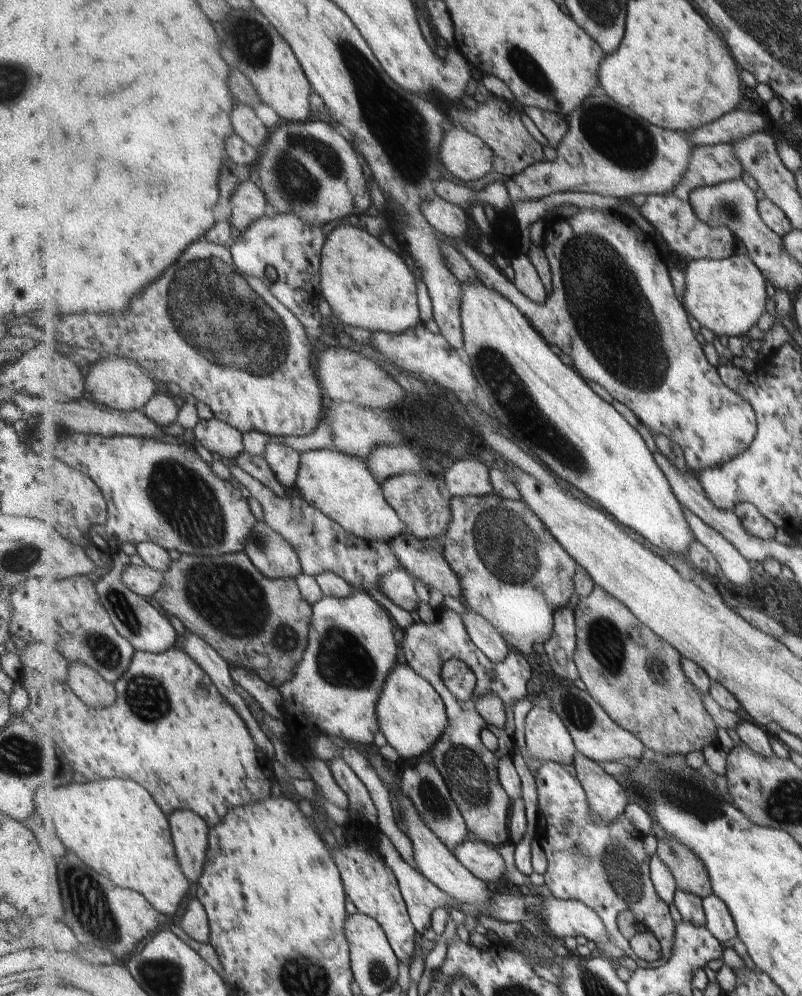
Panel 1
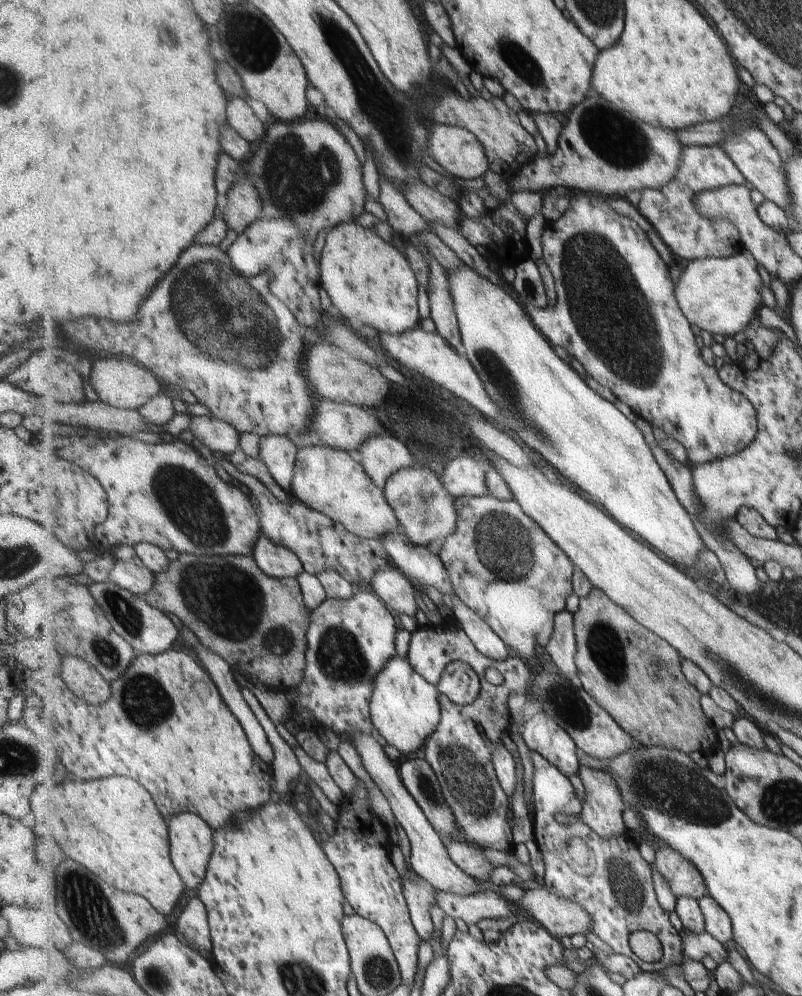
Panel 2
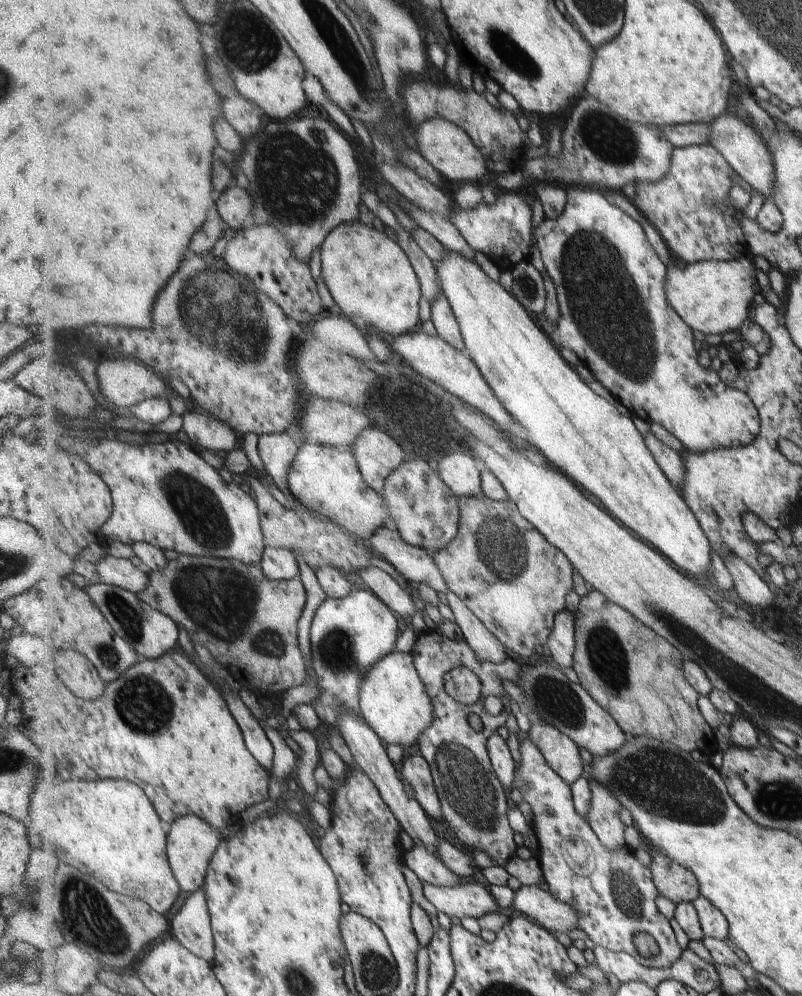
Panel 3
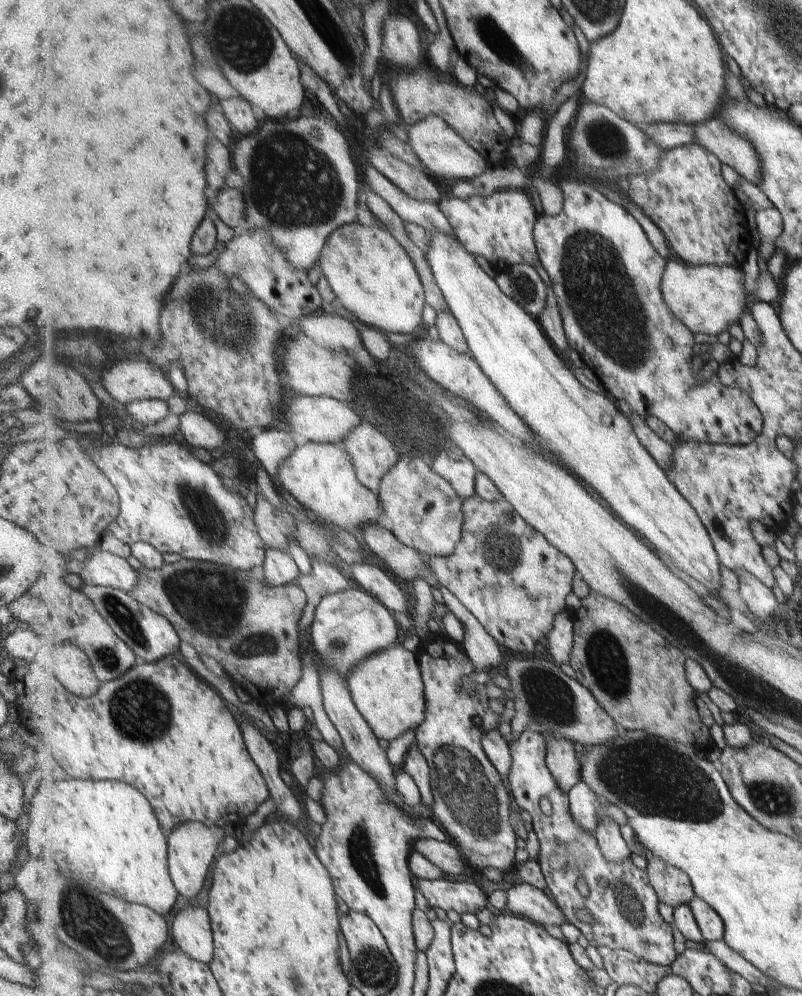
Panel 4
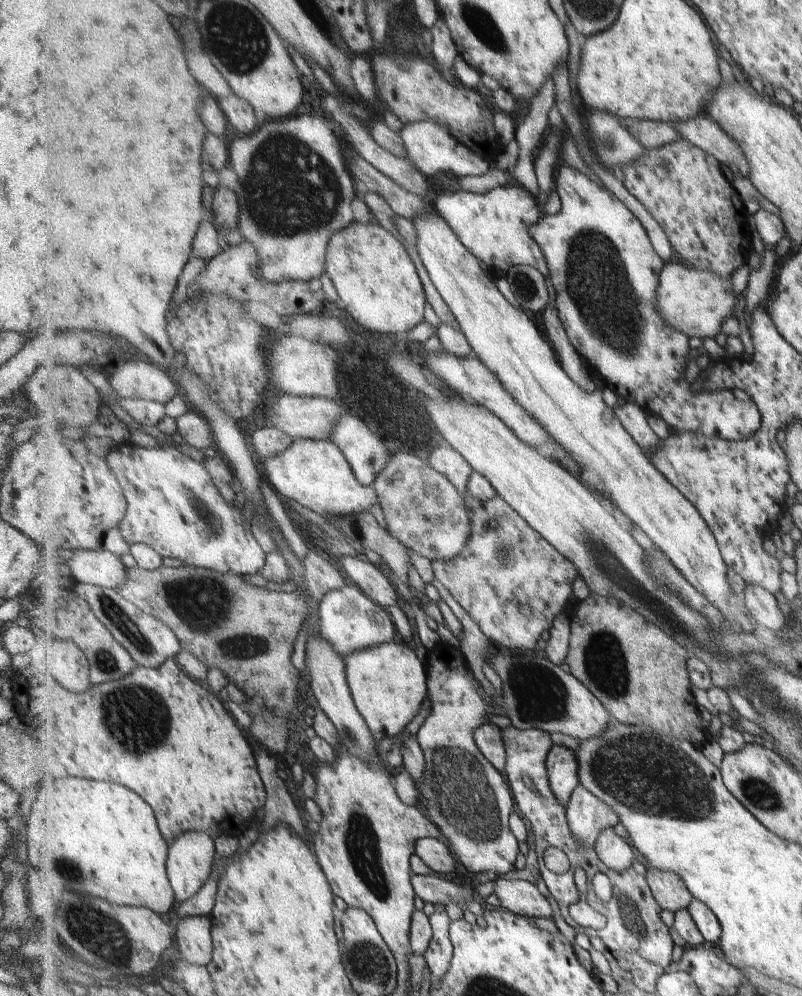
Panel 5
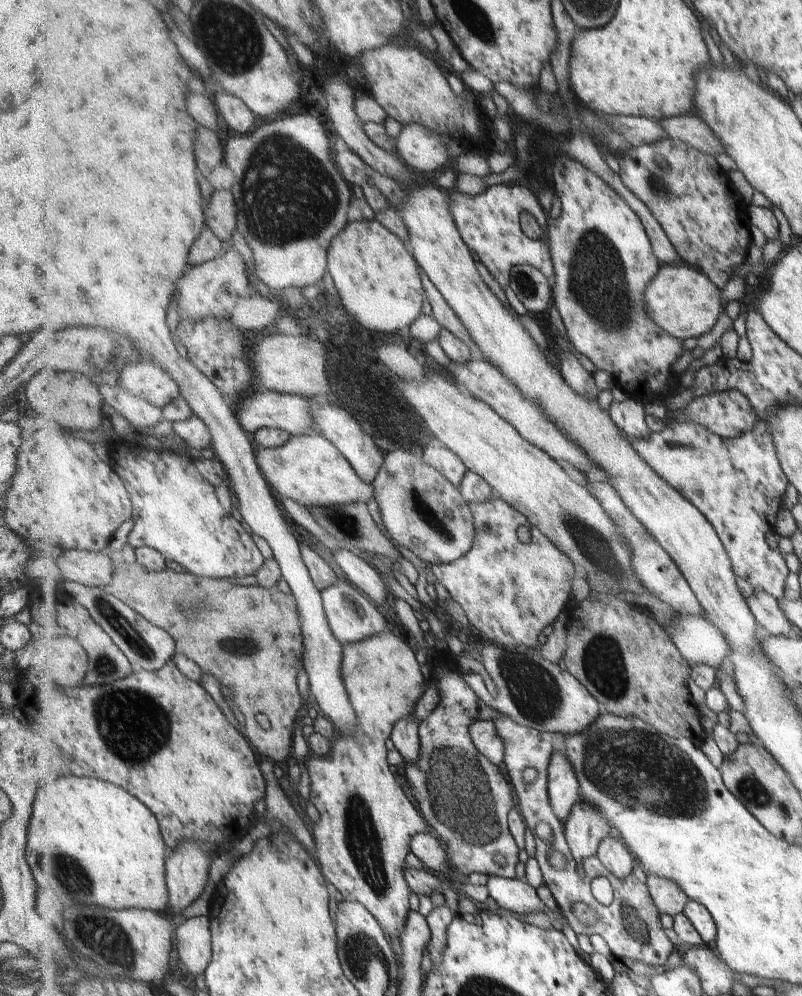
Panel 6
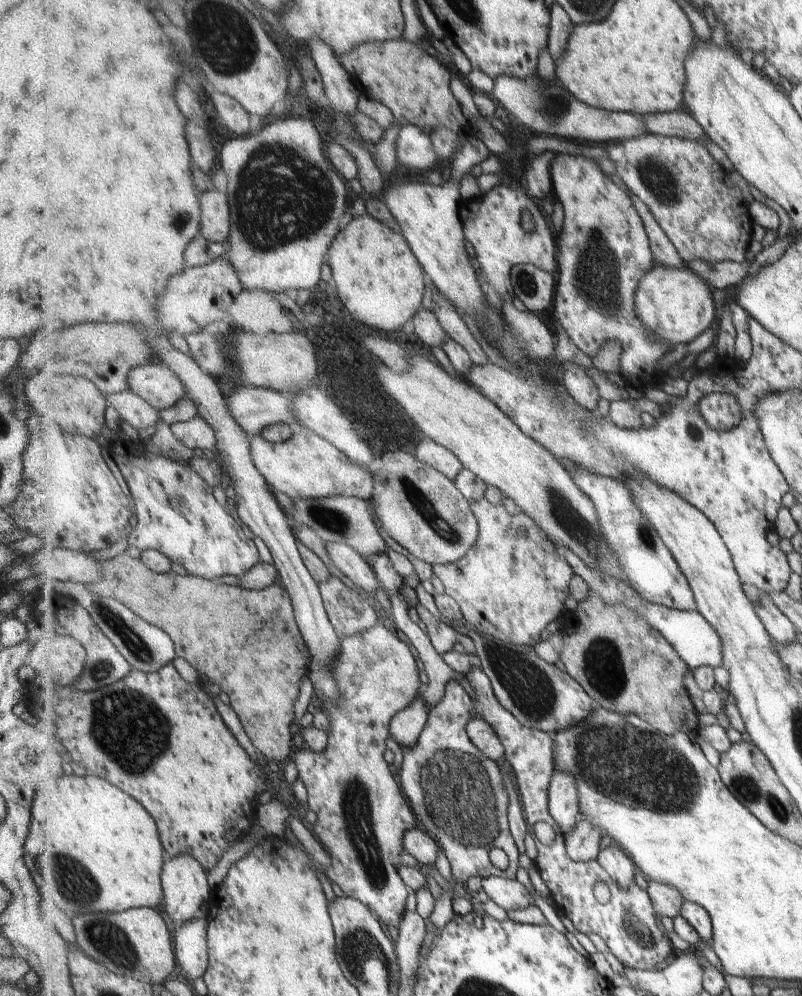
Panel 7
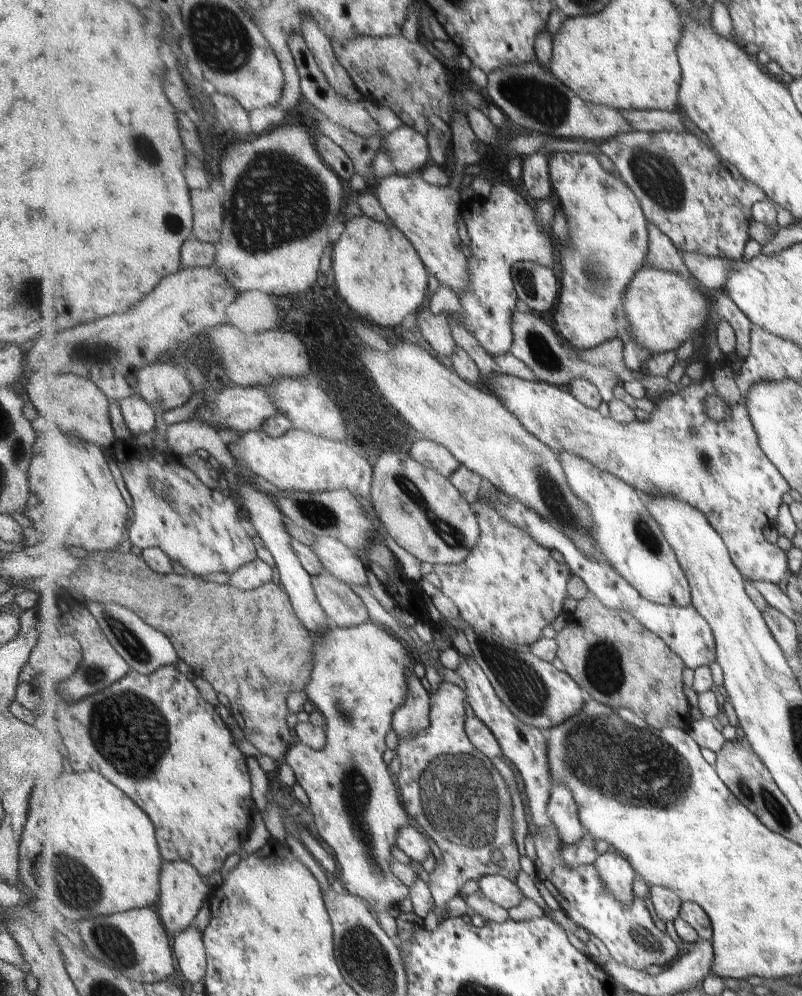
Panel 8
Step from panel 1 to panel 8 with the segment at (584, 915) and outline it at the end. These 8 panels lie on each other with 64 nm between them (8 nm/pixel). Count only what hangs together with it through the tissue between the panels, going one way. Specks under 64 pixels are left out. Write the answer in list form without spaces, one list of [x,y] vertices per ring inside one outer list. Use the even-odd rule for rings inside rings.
[[[488,875],[477,882],[479,892],[494,904],[513,908],[523,900],[523,892],[515,881],[502,875]]]

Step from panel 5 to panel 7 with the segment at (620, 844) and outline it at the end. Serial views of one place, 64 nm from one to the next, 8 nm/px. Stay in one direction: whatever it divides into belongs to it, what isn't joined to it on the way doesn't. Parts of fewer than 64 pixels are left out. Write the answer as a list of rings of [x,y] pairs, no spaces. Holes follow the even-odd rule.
[[[617,844],[601,850],[598,862],[618,888],[629,889],[632,886],[636,865]]]

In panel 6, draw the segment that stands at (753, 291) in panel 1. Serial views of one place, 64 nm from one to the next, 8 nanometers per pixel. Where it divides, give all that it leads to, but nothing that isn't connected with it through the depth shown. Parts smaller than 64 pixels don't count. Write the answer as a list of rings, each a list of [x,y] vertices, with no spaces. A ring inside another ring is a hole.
[[[686,263],[662,265],[646,289],[645,300],[650,318],[664,332],[681,341],[697,339],[709,332],[717,324],[719,312],[725,310],[725,303],[721,304],[721,289],[705,272]]]

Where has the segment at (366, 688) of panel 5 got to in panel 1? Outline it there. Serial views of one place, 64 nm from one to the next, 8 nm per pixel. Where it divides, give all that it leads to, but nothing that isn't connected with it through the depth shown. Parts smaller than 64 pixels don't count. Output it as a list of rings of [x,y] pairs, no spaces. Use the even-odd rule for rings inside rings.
[[[407,662],[397,663],[391,672],[383,694],[379,696],[378,720],[387,744],[396,748],[403,756],[421,756],[438,744],[450,723],[447,708],[437,689],[425,680]]]

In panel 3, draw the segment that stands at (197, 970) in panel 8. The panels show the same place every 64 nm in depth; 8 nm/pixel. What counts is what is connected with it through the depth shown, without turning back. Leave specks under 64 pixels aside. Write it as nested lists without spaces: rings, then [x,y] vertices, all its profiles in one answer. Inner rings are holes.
[[[205,892],[190,895],[172,919],[172,933],[185,948],[213,964],[216,946]]]

